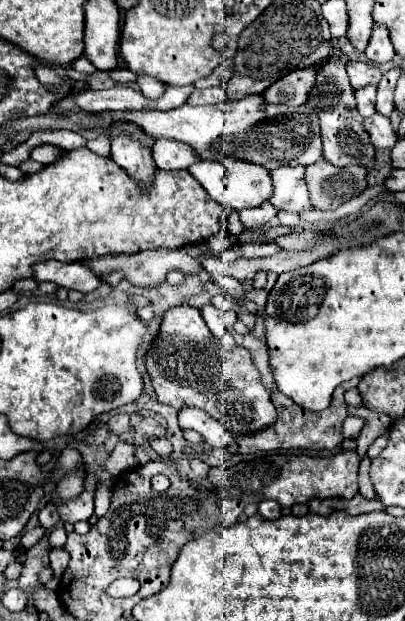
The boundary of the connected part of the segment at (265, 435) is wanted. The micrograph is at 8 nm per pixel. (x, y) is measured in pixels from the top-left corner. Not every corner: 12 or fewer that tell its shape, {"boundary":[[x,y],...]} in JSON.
{"boundary":[[272,394],[278,422],[238,438],[240,454],[332,450],[342,444],[346,402],[320,414]]}

